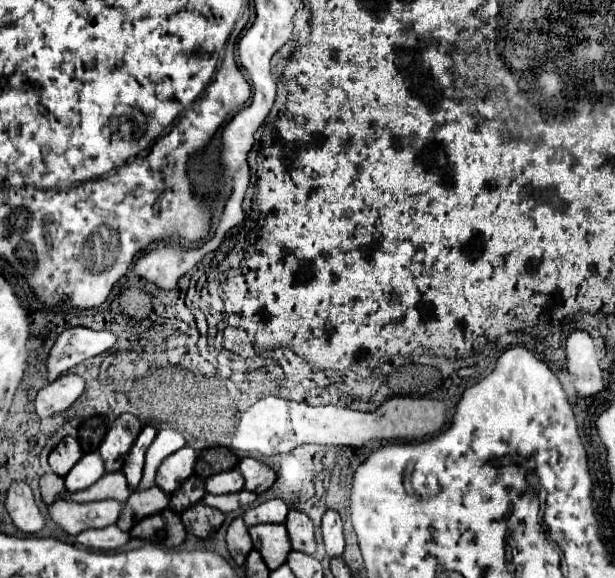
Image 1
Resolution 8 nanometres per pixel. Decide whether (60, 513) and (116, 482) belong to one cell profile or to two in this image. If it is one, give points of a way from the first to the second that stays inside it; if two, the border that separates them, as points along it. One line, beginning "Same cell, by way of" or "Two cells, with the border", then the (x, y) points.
Two cells, with the border (69, 497), (70, 500), (73, 500), (77, 503), (90, 503), (93, 501), (102, 501), (105, 499), (116, 499), (117, 501), (125, 502)

